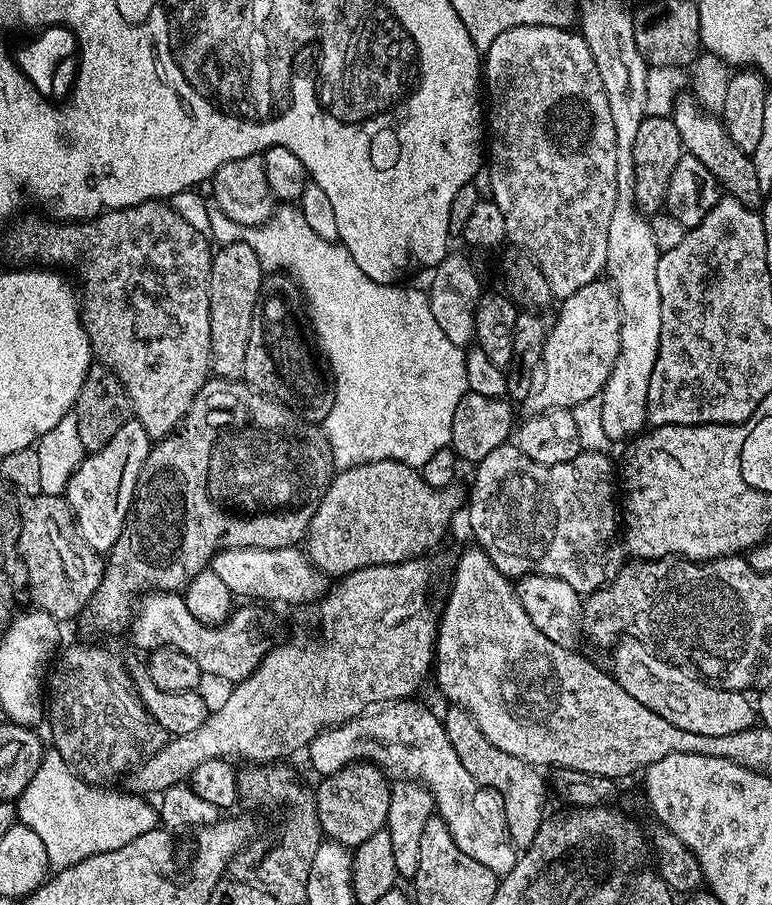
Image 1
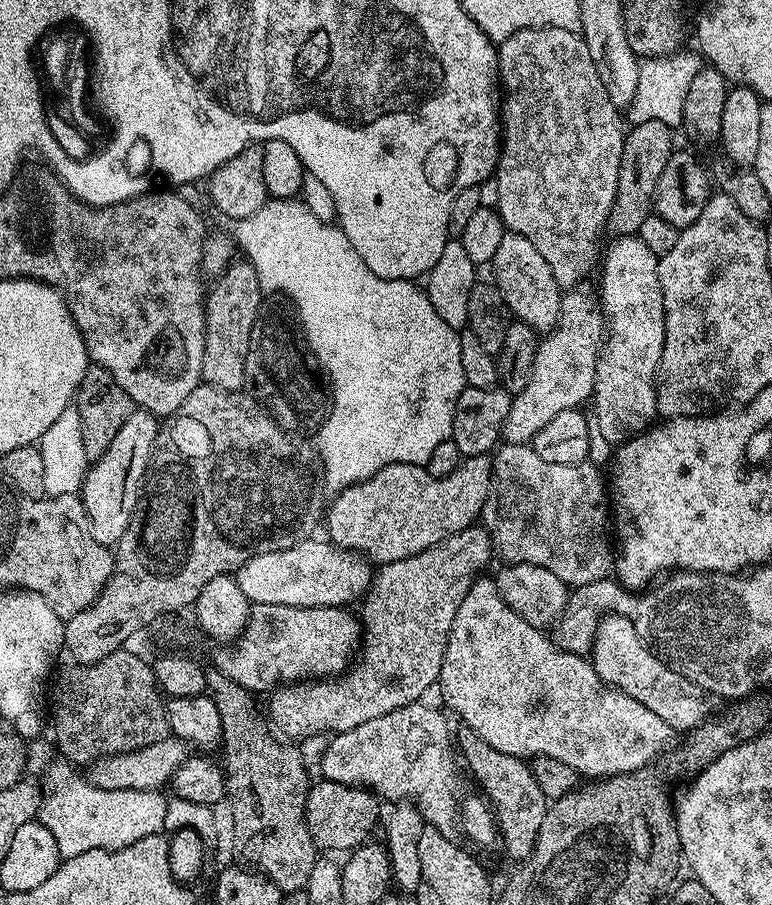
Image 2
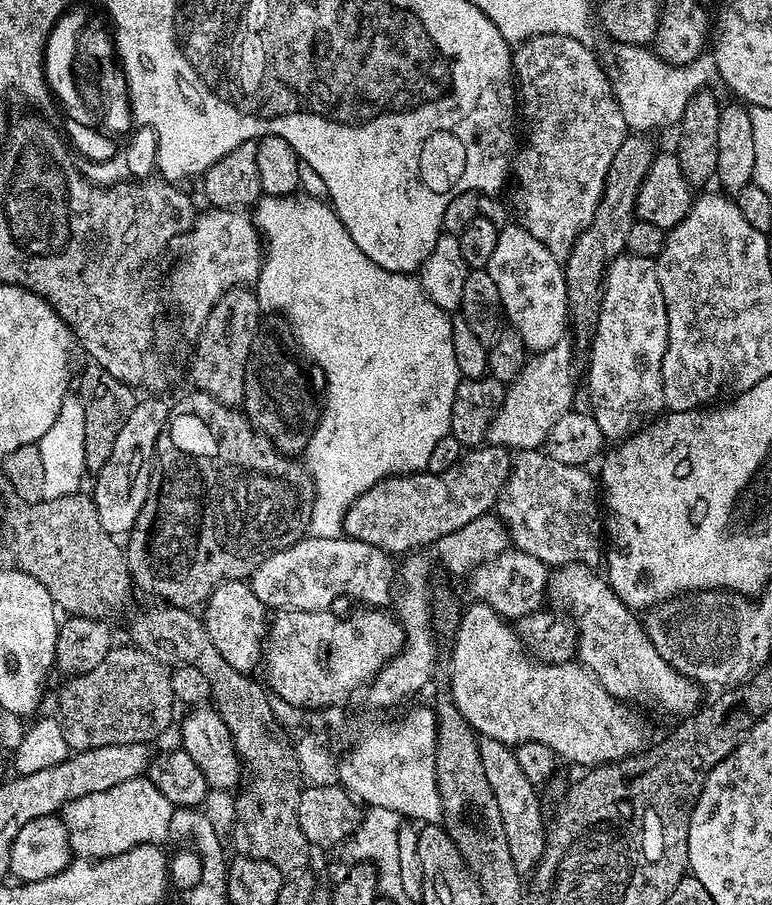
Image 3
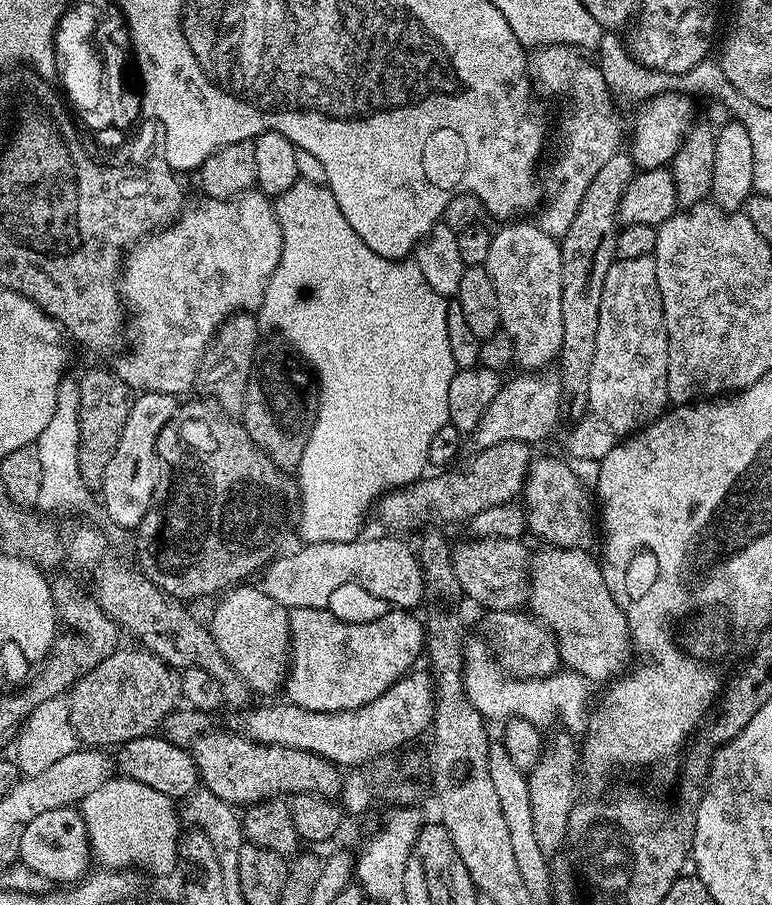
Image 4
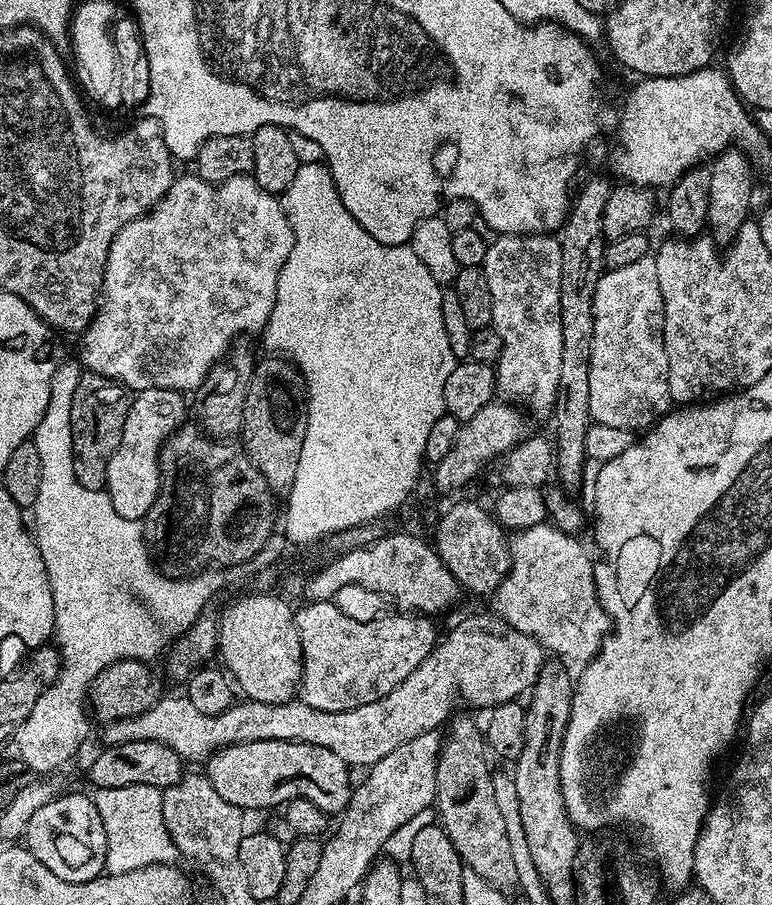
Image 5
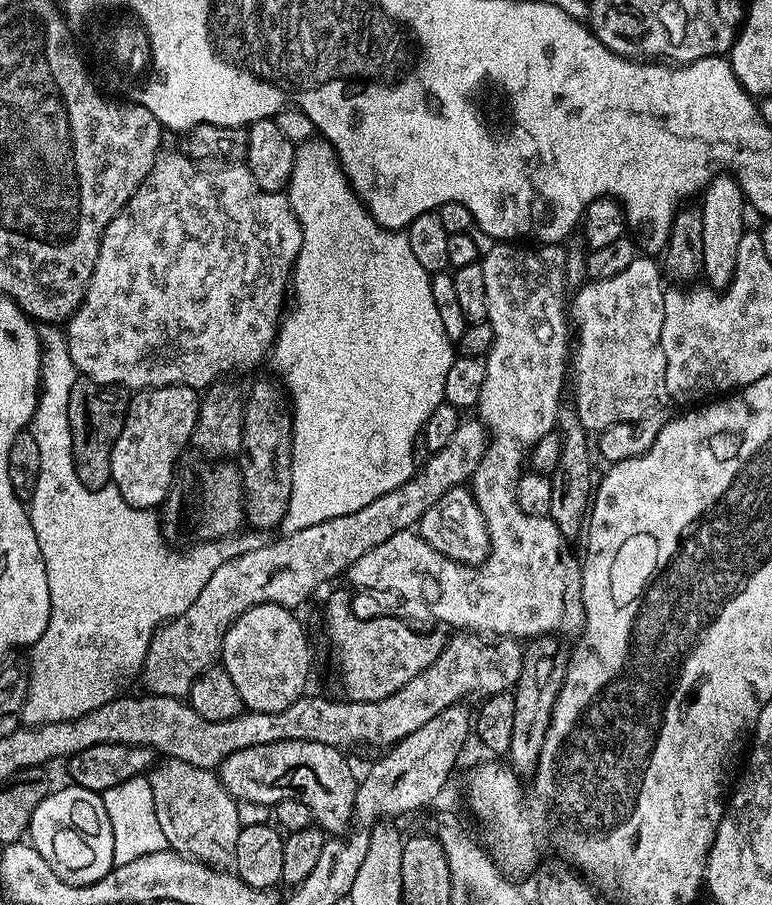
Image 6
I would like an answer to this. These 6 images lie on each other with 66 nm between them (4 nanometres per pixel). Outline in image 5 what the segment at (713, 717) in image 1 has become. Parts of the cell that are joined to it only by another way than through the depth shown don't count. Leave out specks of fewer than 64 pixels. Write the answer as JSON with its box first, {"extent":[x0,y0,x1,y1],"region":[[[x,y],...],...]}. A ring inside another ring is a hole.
{"extent":[490,522,610,666],"region":[[[551,522],[513,531],[508,541],[508,573],[491,593],[490,601],[491,611],[501,616],[505,624],[537,640],[551,655],[552,652],[556,655],[553,657],[564,662],[573,660],[577,666],[583,666],[600,653],[604,638],[610,631],[610,621],[596,596],[593,557],[588,557],[587,550],[576,539],[575,535],[562,531]]]}

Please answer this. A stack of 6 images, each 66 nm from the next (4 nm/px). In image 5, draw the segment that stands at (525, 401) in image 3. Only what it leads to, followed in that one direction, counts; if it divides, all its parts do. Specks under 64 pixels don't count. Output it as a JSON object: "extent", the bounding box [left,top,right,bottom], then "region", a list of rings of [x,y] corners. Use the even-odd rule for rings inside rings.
{"extent":[434,402,526,492],"region":[[[491,402],[482,406],[482,410],[479,410],[474,418],[461,423],[458,438],[454,438],[454,446],[450,446],[450,454],[446,454],[446,458],[442,458],[434,466],[438,491],[452,492],[455,488],[466,487],[492,459],[495,461],[503,457],[504,453],[523,439],[526,432],[525,413],[511,402],[499,403]]]}

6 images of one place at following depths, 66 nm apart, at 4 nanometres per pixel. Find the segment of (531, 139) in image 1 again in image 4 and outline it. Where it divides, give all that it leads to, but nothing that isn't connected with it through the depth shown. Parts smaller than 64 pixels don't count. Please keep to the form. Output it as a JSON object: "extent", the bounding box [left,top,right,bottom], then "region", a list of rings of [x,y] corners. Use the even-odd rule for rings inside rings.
{"extent":[530,44,622,238],"region":[[[546,44],[530,56],[530,75],[539,95],[540,92],[544,96],[564,92],[564,117],[556,132],[556,153],[548,168],[546,195],[538,208],[540,229],[557,238],[564,237],[566,230],[570,230],[570,222],[574,222],[574,214],[578,214],[590,182],[594,182],[594,174],[622,148],[618,105],[597,65],[584,56],[587,55],[581,49],[568,44]]]}

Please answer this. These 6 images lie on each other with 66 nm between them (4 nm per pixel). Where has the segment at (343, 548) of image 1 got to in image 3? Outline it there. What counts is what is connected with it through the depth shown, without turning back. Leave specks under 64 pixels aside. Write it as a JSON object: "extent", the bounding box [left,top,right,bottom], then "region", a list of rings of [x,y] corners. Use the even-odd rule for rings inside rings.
{"extent":[344,443,512,554],"region":[[[485,443],[465,451],[457,464],[450,466],[445,472],[410,472],[407,476],[387,476],[382,482],[370,486],[366,494],[362,494],[346,510],[344,519],[344,535],[362,542],[370,542],[370,546],[378,546],[389,554],[408,554],[413,550],[431,546],[435,540],[446,534],[454,534],[466,522],[474,522],[474,518],[489,515],[496,507],[496,497],[504,488],[512,469],[512,456],[509,449]]]}

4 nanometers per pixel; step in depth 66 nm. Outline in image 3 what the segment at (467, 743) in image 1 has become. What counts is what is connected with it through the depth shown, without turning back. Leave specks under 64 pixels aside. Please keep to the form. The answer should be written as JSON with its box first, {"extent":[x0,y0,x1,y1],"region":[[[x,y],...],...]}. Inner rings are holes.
{"extent":[479,736,546,874],"region":[[[489,736],[479,741],[483,769],[486,779],[493,791],[500,813],[501,828],[505,832],[506,843],[510,848],[511,861],[521,874],[531,873],[538,866],[544,853],[544,838],[546,835],[546,816],[540,805],[537,785],[526,778],[522,766],[518,766],[515,751],[509,745],[498,742]]]}

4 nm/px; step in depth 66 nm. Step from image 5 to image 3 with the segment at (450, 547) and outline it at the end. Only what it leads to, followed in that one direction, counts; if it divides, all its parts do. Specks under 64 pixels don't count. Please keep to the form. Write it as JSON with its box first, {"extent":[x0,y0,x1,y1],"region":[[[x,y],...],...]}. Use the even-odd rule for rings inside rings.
{"extent":[470,550,549,622],"region":[[[509,550],[472,569],[470,581],[472,592],[476,595],[473,597],[479,603],[488,604],[509,622],[519,622],[523,616],[539,612],[545,607],[549,575],[549,565],[534,558],[534,554]]]}

